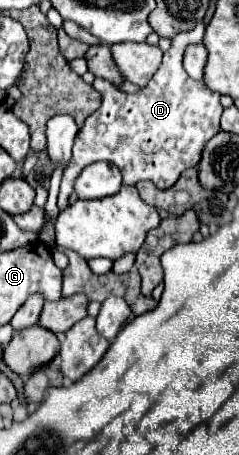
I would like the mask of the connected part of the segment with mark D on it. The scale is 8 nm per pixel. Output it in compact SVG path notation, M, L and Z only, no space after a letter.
M203 23L187 33L175 35L171 49L163 53L163 63L151 81L135 95L123 93L109 81L95 79L93 87L103 95L101 107L87 117L83 129L79 131L73 157L63 171L61 189L57 197L59 213L67 209L69 195L73 193L73 183L79 173L97 161L109 161L119 167L123 175L123 185L135 185L143 179L153 181L159 189L169 189L175 185L179 175L199 165L203 147L215 133L219 133L219 117L223 107L219 103L219 93L211 91L205 81L193 81L183 69L183 53L191 43L201 43Z

